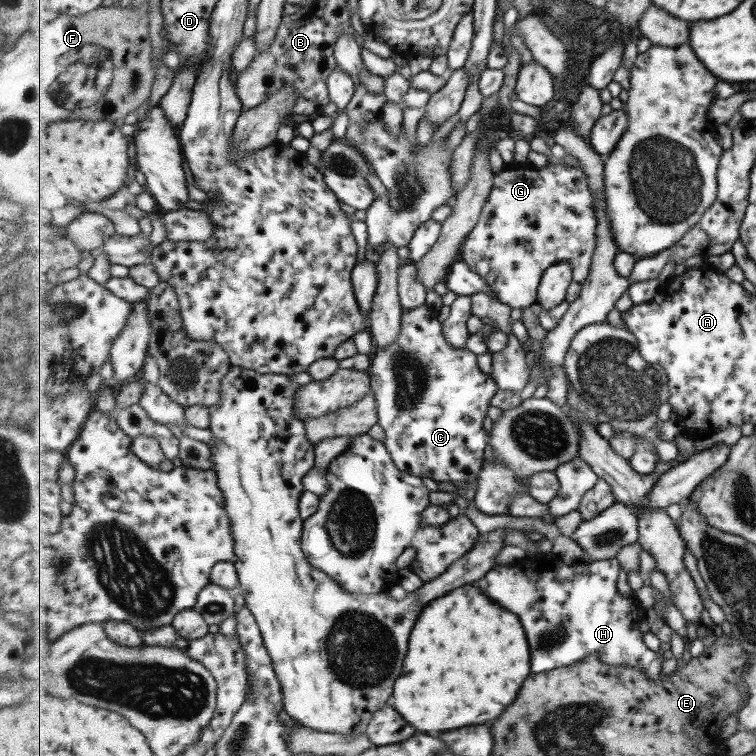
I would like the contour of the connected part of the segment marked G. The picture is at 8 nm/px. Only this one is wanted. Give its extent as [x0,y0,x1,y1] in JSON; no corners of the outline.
[461,161,597,309]

